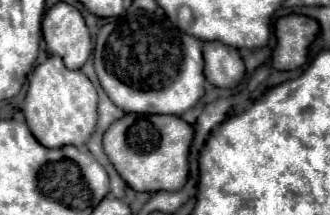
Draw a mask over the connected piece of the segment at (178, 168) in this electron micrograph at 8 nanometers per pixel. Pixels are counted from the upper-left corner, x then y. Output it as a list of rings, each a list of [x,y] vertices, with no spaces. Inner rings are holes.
[[[126,114],[104,134],[104,152],[122,176],[138,192],[180,190],[188,178],[188,150],[194,128],[178,116]]]

